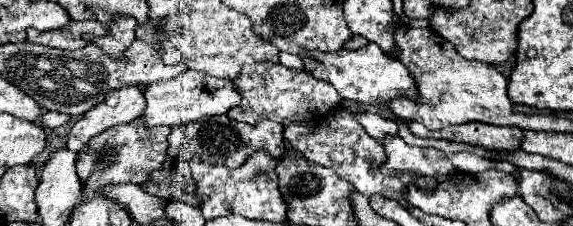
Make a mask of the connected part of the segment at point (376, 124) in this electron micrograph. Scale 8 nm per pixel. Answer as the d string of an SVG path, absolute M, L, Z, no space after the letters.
M357 112L355 116L361 122L361 126L367 130L367 134L371 134L379 142L383 142L387 134L397 134L397 122L391 118L383 118L371 112Z

